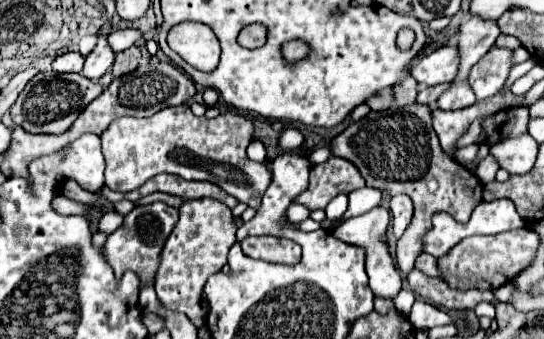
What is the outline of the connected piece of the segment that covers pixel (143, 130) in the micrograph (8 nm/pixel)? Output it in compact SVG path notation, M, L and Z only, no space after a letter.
M188 104L170 106L160 110L150 118L118 118L110 128L102 134L102 152L106 158L105 185L116 192L130 192L140 188L146 180L156 174L176 174L184 180L208 180L250 208L258 208L262 194L272 182L272 170L266 162L254 162L246 156L246 146L254 136L254 124L240 114L220 114L218 118L194 116Z

